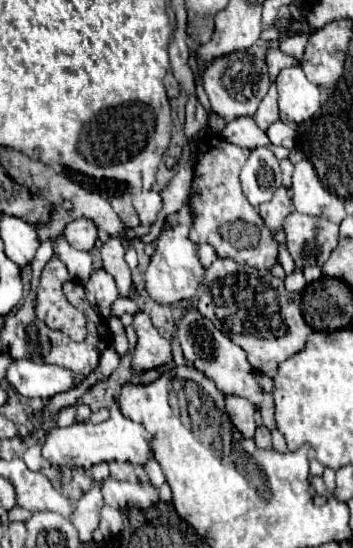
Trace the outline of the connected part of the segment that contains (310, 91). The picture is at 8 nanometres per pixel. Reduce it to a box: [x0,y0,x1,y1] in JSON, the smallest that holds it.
[278,66,320,122]

